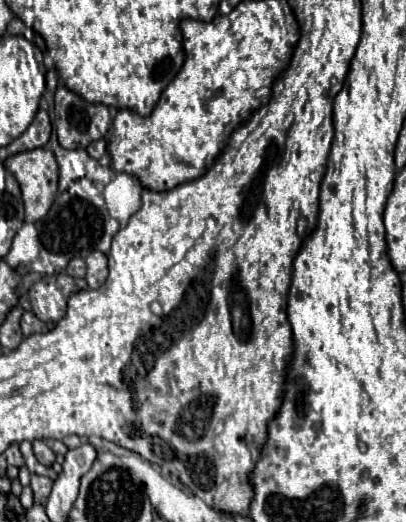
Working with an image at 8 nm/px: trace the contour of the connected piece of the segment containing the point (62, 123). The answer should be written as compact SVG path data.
M59 86L55 92L55 114L59 114L59 122L55 120L57 128L57 138L59 144L67 150L77 150L77 148L87 148L91 142L105 138L105 134L111 128L111 114L109 108L103 104L89 104L75 92L69 92L69 88Z

